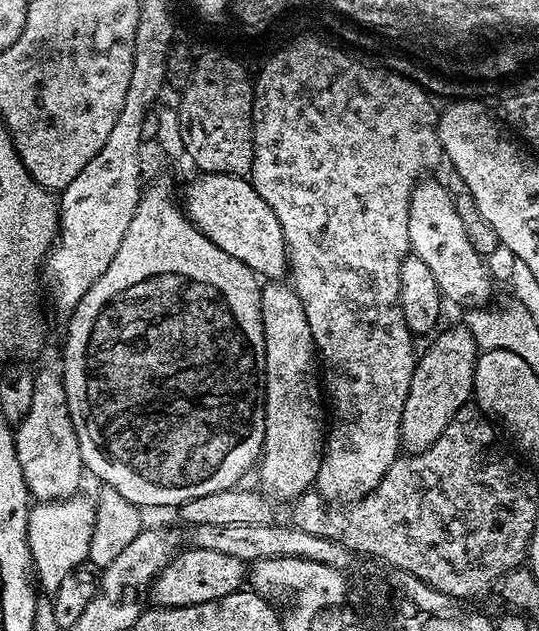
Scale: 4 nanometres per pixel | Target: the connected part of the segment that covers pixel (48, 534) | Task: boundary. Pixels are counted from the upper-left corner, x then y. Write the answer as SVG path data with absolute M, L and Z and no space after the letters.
M113 493L105 494L99 497L99 503L94 509L88 501L73 499L48 503L40 501L34 505L35 508L33 506L27 512L26 540L29 545L32 569L39 588L41 590L43 588L46 594L53 595L68 573L89 558L92 529L104 527L106 517L116 515L116 517L144 521L143 512L136 509L133 503L128 503L126 499Z

